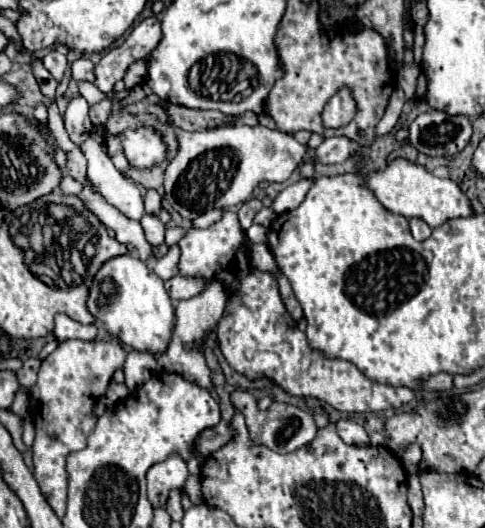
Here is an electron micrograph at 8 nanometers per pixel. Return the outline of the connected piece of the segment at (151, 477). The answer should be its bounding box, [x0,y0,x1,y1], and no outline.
[146,453,188,507]

